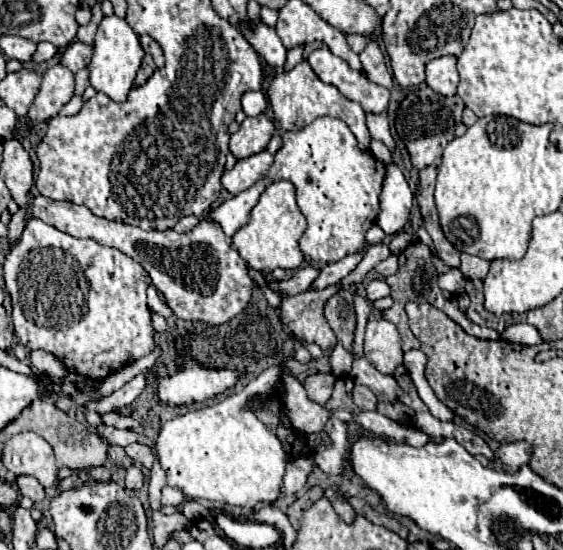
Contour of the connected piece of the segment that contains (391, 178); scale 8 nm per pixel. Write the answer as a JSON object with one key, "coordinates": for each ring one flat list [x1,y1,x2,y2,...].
{"coordinates":[[388,164,378,214,378,226,384,230,384,234,394,236,404,228,404,224,408,222,410,206,412,206,412,190,408,188,404,174,396,164]]}

